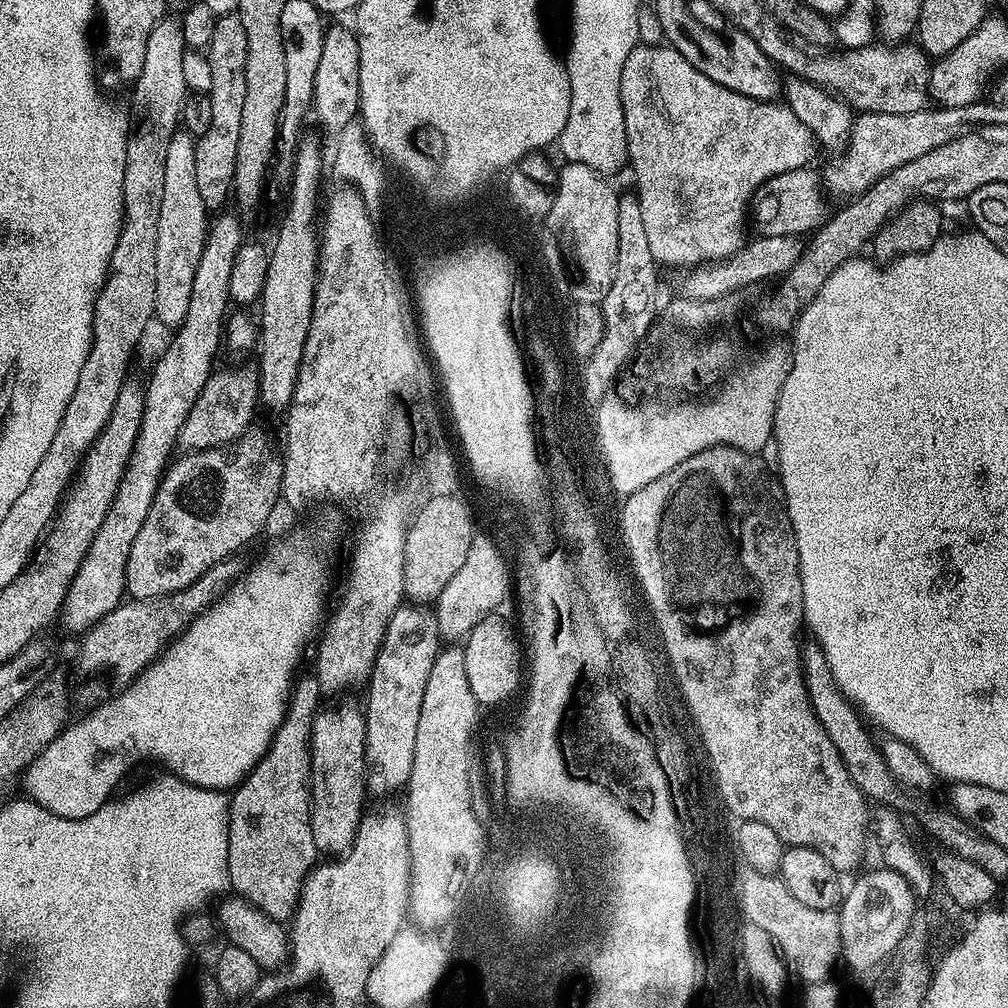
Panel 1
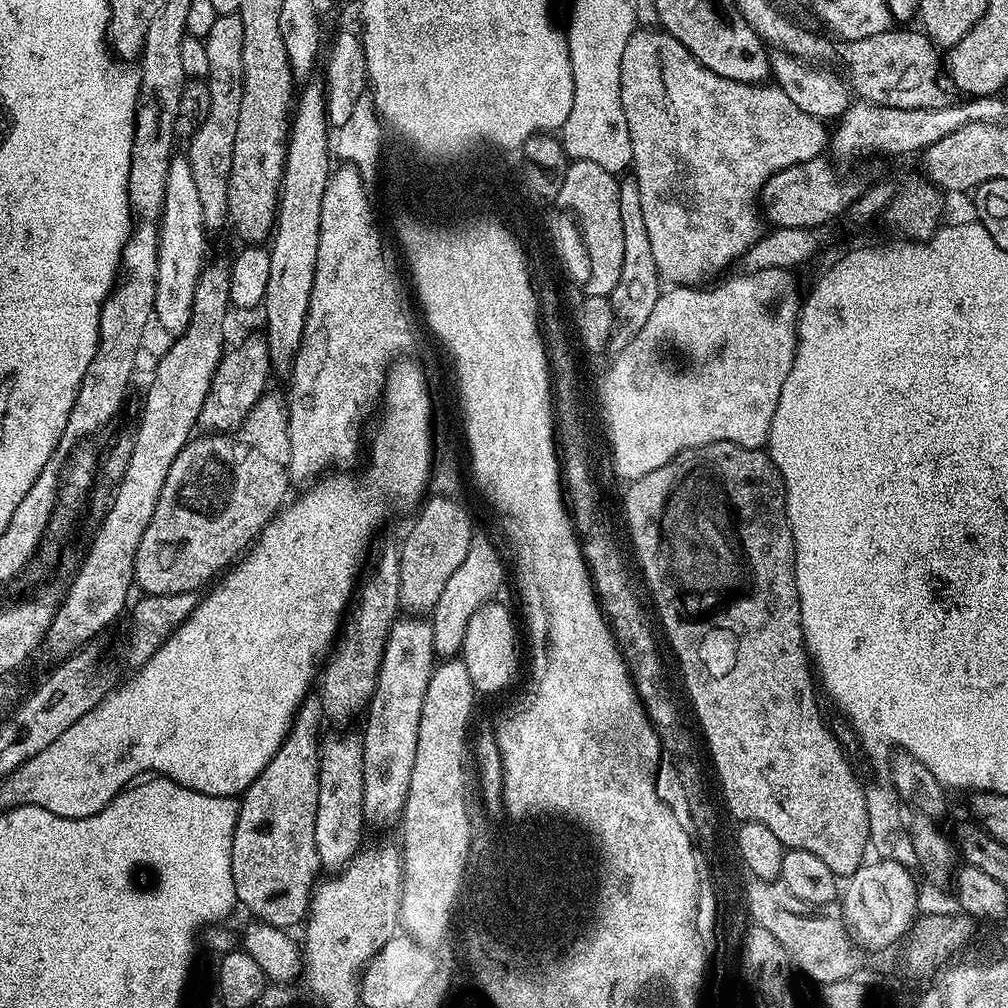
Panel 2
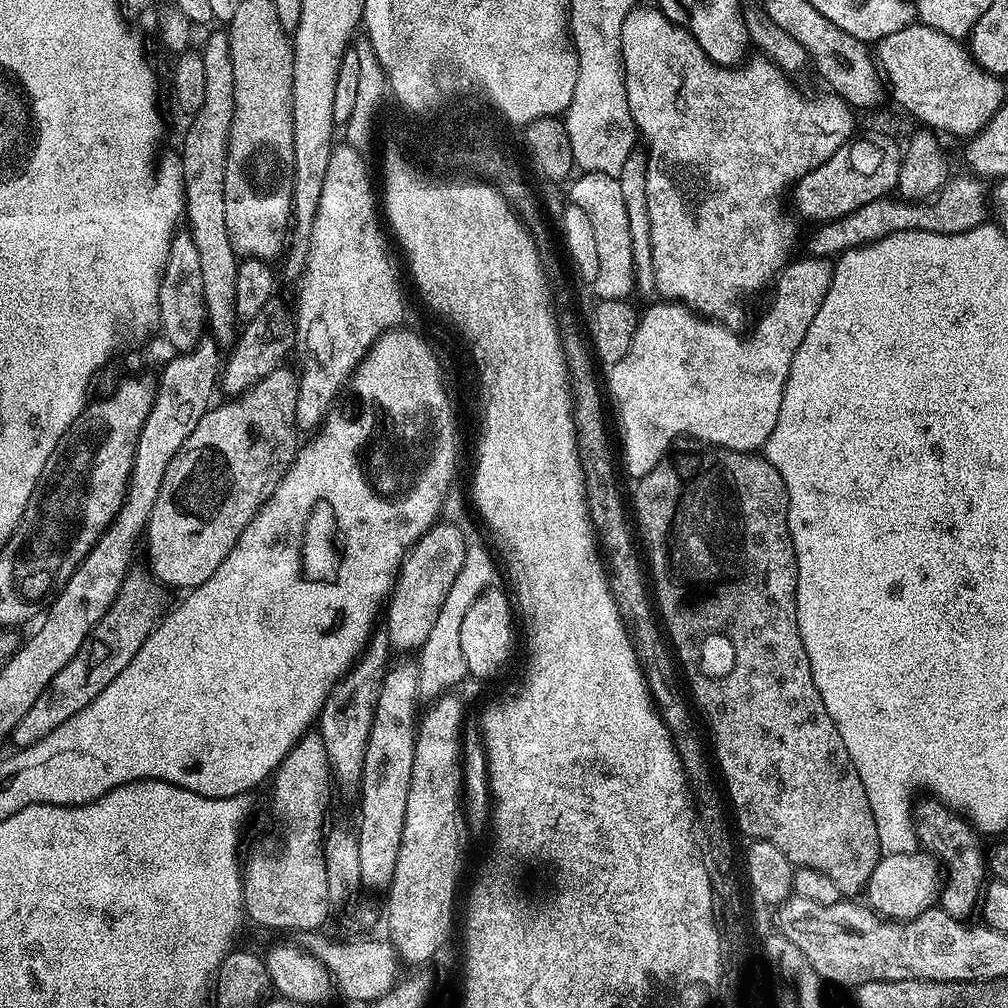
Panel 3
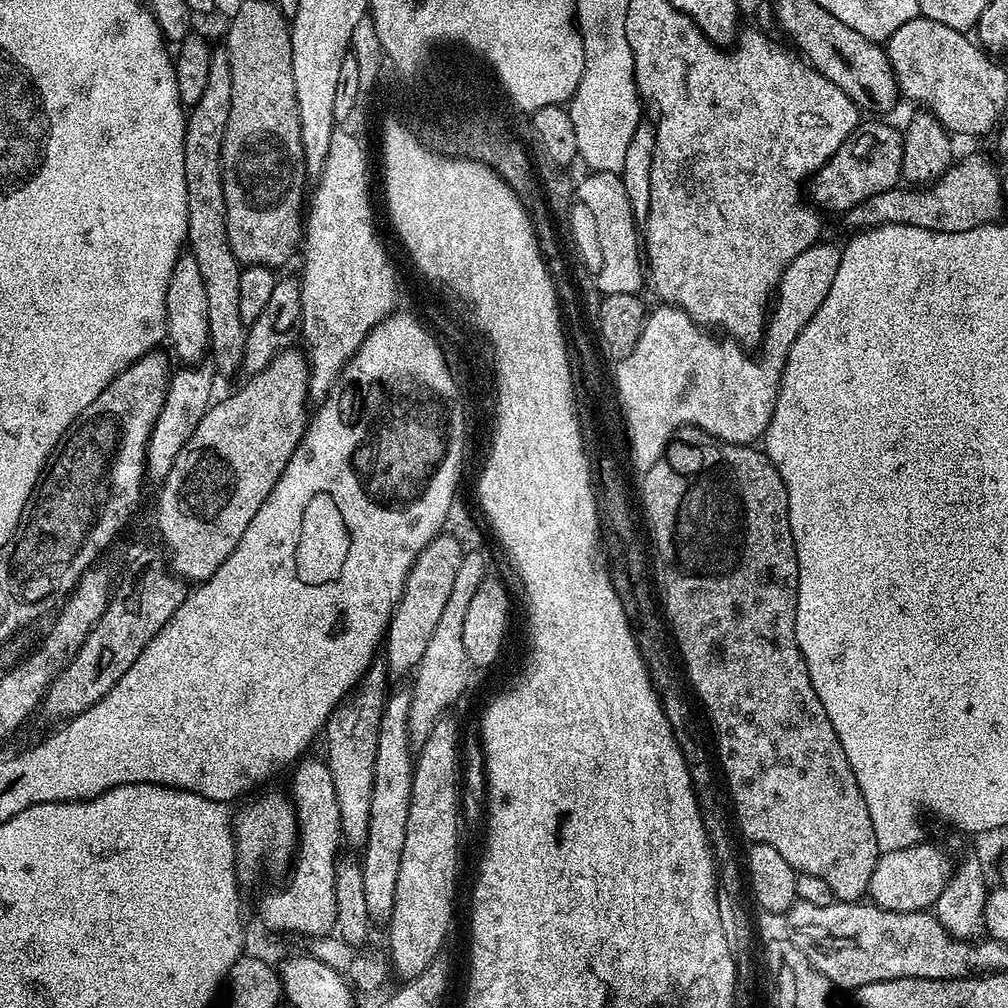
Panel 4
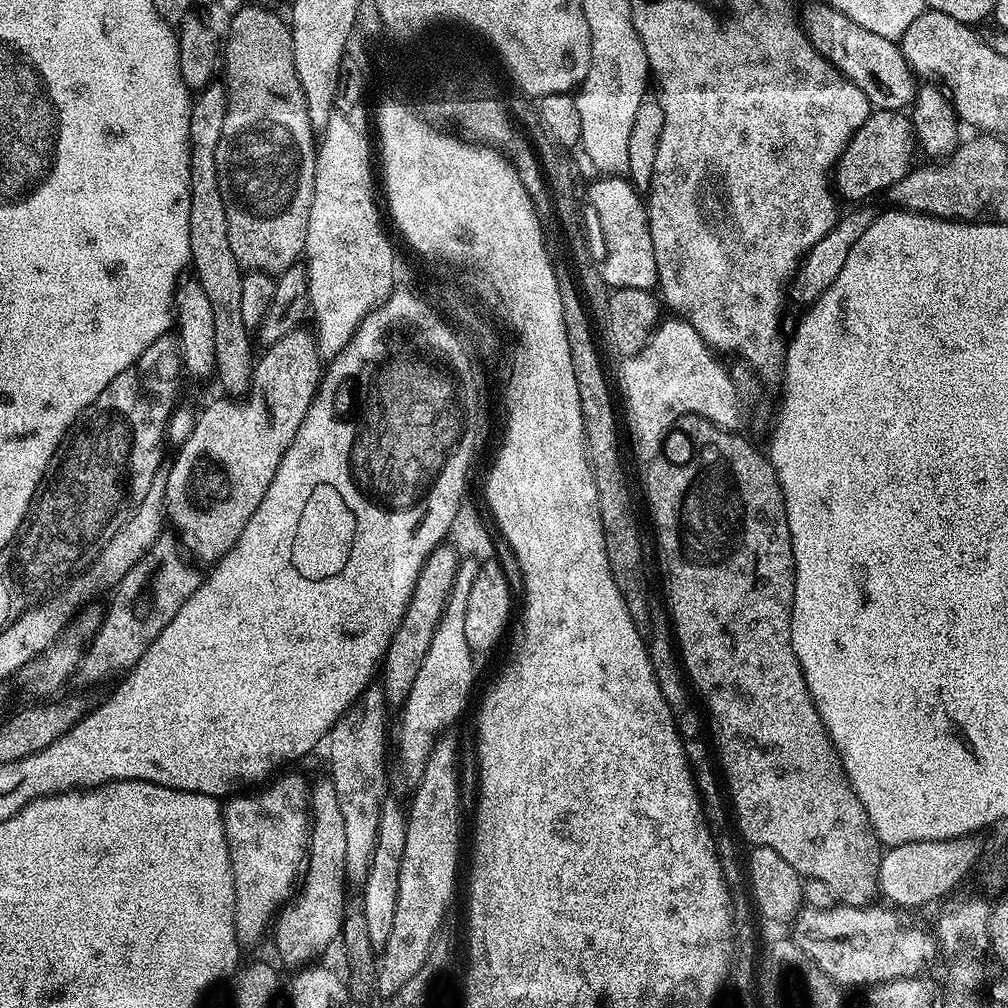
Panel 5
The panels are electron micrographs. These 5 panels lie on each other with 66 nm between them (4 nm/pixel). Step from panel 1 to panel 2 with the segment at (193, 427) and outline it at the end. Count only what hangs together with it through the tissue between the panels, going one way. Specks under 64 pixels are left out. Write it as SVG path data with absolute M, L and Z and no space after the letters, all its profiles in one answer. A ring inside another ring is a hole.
M263 335L248 336L237 348L229 347L220 358L210 394L206 394L206 402L202 402L202 410L196 419L197 425L208 434L236 429L264 395L269 387L268 375L273 375L273 372L268 341Z

